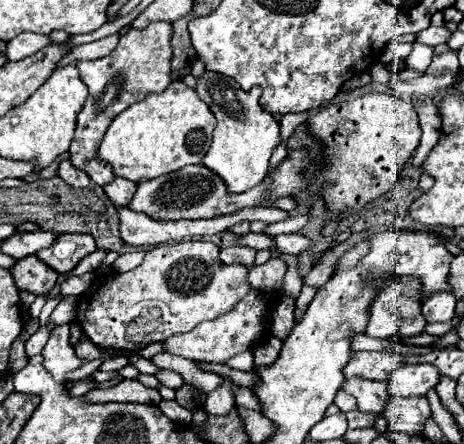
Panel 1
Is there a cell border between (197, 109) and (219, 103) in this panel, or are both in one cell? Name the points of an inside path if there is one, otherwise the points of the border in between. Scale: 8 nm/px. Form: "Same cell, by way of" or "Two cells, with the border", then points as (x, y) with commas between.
Two cells, with the border (195, 89), (216, 118), (212, 142), (203, 163)

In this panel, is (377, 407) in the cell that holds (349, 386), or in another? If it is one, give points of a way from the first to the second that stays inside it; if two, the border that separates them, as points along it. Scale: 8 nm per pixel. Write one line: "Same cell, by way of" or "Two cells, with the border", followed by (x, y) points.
Same cell, by way of (363, 396)

